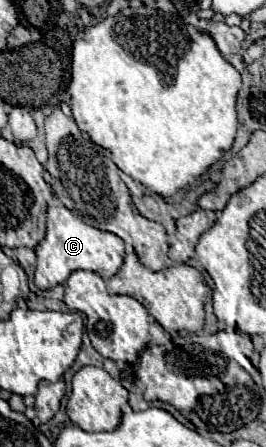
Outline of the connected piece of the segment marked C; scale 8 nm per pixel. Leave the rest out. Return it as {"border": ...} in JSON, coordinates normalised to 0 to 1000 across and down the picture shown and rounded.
{"border":[[[203,459],[203,463],[180,463],[173,530],[158,544],[135,548],[135,570],[143,570],[143,593],[135,593],[135,615],[128,615],[135,642],[180,647],[195,655],[195,669],[237,673],[233,664],[214,664],[222,660],[199,651],[203,638],[241,633],[263,620],[263,611],[293,602],[353,606],[391,629],[429,620],[466,584],[466,539],[429,521],[376,517],[323,503],[286,477],[271,477],[241,459]]]}

